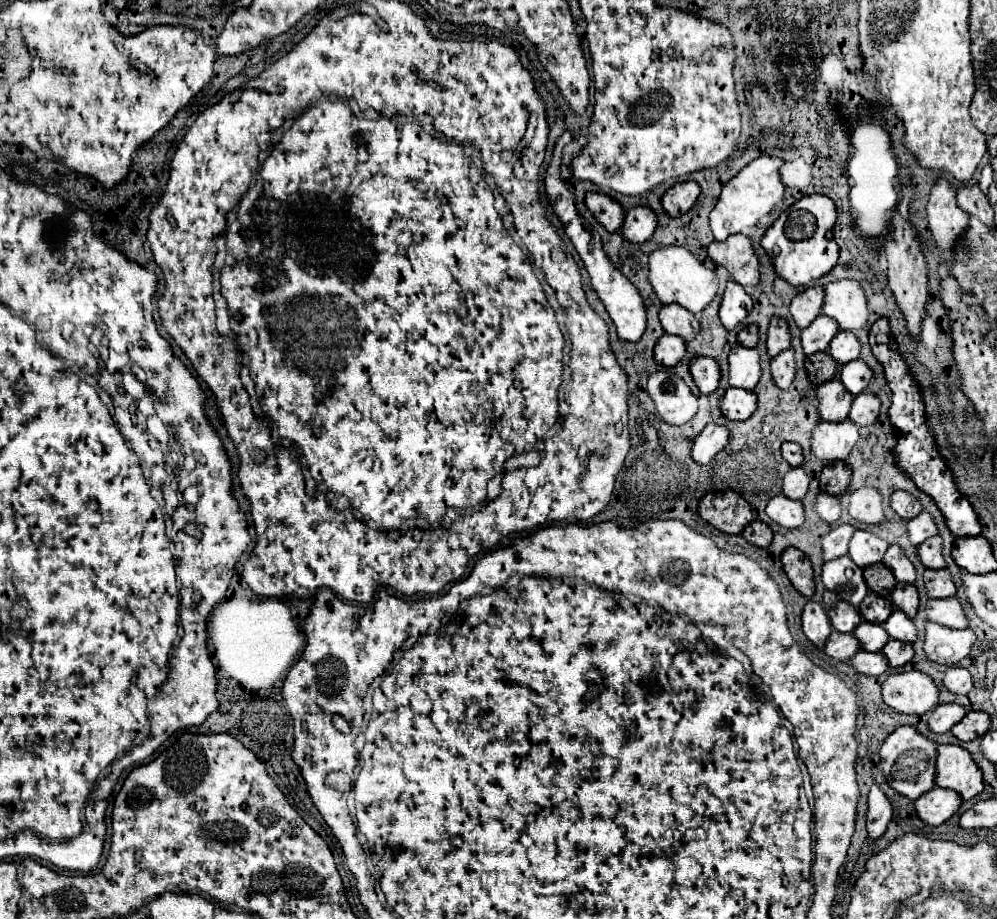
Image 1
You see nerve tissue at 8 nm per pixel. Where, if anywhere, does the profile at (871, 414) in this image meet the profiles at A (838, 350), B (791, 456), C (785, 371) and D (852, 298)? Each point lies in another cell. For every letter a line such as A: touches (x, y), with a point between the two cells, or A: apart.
A: apart
B: apart
C: apart
D: apart

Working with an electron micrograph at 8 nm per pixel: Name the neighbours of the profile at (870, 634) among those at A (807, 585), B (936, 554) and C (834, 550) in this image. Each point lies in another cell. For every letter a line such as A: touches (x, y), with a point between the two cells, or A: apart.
A: apart
B: apart
C: apart

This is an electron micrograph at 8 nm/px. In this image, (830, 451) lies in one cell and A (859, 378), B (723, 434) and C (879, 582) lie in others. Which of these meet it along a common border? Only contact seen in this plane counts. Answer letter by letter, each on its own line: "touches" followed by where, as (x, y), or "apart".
A: apart
B: apart
C: apart

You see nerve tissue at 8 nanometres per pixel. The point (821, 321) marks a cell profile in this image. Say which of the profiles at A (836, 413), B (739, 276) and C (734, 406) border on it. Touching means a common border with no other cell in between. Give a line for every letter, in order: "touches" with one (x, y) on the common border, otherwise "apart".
A: apart
B: apart
C: apart

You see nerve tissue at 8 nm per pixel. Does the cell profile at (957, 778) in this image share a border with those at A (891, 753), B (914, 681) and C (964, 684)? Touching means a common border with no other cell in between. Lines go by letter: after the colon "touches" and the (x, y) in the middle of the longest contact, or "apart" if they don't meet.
A: touches (936, 765)
B: apart
C: apart

